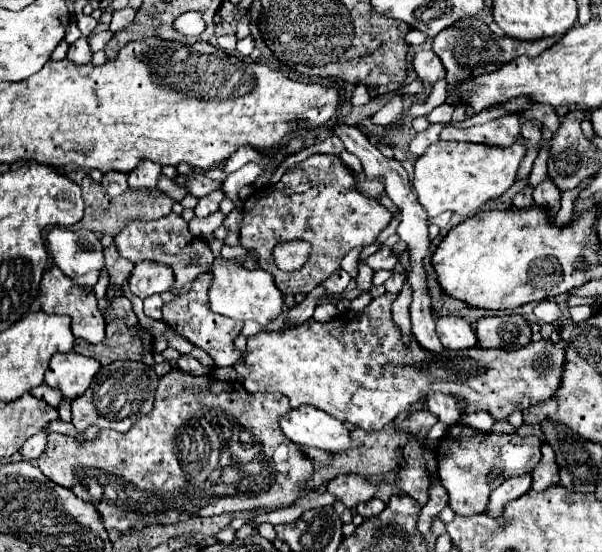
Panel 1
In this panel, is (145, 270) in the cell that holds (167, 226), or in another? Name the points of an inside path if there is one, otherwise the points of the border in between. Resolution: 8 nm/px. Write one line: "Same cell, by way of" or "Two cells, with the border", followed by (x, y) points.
Two cells, with the border (135, 264), (140, 261), (150, 260), (169, 265), (175, 275), (171, 291)

